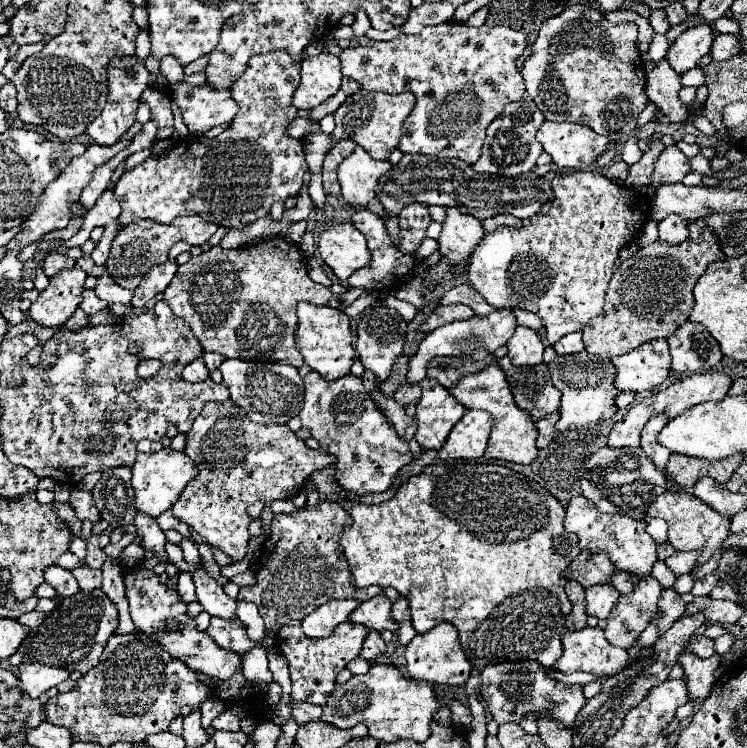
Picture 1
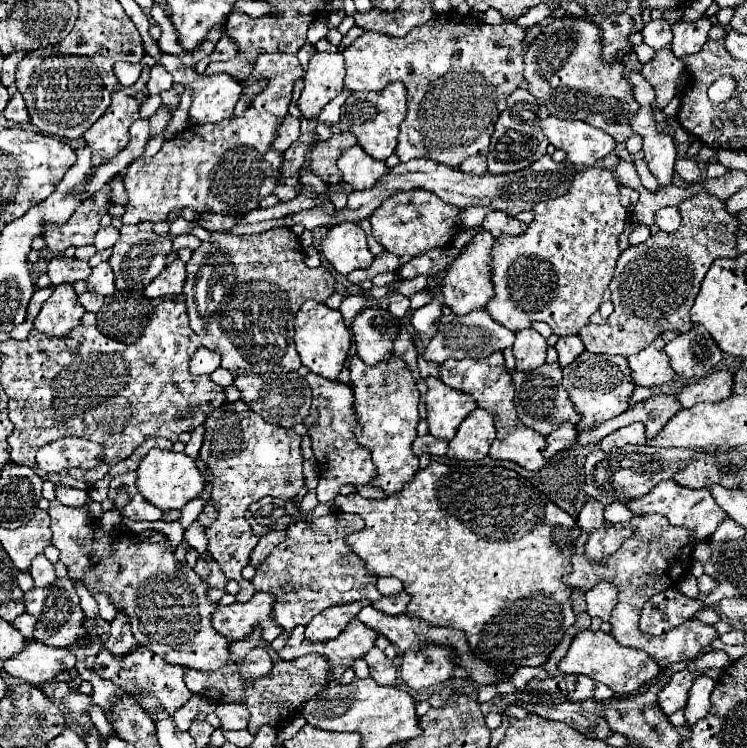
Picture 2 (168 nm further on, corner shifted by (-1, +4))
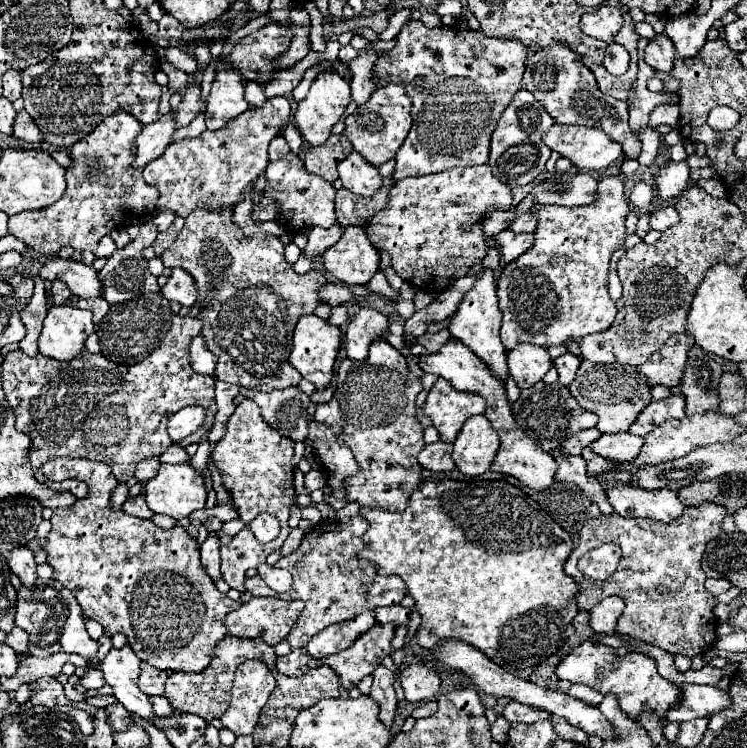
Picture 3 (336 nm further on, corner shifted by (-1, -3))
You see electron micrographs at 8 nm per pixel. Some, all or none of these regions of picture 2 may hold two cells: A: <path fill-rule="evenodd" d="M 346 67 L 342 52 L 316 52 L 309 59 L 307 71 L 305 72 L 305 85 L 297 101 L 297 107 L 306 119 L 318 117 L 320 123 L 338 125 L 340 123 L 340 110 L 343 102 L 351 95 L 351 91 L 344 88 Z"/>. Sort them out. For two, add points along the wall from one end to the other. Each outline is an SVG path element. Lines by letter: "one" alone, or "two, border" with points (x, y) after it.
A: two, border (345, 89), (333, 98), (320, 111), (318, 116)

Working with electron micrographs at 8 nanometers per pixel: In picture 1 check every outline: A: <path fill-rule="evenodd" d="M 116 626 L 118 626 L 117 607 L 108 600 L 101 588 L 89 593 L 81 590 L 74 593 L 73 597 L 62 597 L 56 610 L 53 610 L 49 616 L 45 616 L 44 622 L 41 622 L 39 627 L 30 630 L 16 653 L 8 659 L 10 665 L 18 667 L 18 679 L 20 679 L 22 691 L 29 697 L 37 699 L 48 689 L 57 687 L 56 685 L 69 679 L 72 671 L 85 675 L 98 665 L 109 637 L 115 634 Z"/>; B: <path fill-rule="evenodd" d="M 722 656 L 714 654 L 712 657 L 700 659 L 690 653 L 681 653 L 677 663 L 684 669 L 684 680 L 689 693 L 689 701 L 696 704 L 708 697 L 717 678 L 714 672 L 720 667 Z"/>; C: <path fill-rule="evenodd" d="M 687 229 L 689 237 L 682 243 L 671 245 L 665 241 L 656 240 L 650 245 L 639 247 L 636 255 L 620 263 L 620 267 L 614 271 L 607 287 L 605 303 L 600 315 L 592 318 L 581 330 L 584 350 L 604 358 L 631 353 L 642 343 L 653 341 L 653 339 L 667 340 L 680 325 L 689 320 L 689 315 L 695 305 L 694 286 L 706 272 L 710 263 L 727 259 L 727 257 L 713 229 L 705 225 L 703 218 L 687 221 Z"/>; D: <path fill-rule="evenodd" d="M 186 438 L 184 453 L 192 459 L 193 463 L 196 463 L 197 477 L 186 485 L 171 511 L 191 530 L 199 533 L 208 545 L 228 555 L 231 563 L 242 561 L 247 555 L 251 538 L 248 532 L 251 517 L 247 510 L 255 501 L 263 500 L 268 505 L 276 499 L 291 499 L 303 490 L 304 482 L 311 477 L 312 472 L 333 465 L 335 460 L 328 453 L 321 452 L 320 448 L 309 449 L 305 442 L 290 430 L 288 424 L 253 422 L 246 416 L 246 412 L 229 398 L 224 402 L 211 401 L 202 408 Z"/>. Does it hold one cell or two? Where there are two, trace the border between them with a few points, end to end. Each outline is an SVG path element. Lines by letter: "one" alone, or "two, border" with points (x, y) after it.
A: two, border (16, 666), (20, 662), (34, 661), (52, 666), (63, 666), (70, 672)
B: one
C: one
D: one

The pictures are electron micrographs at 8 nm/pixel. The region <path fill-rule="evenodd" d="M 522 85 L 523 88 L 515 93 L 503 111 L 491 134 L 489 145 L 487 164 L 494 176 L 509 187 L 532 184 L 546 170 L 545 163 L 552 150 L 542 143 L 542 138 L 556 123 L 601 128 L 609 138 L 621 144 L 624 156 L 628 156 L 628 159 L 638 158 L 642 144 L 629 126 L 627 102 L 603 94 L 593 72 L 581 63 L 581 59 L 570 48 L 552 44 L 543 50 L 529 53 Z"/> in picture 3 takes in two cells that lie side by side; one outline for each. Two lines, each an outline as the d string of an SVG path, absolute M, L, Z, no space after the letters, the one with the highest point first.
M552 44L543 50L529 53L522 85L543 105L556 123L601 128L609 138L621 144L624 156L628 156L628 159L638 158L642 144L629 126L627 102L603 94L593 72L581 63L581 59L570 48Z
M519 89L491 134L487 164L494 176L509 187L532 184L546 170L545 163L551 156L552 150L542 143L542 138L553 124L556 124L555 120L545 111L543 105L527 89Z

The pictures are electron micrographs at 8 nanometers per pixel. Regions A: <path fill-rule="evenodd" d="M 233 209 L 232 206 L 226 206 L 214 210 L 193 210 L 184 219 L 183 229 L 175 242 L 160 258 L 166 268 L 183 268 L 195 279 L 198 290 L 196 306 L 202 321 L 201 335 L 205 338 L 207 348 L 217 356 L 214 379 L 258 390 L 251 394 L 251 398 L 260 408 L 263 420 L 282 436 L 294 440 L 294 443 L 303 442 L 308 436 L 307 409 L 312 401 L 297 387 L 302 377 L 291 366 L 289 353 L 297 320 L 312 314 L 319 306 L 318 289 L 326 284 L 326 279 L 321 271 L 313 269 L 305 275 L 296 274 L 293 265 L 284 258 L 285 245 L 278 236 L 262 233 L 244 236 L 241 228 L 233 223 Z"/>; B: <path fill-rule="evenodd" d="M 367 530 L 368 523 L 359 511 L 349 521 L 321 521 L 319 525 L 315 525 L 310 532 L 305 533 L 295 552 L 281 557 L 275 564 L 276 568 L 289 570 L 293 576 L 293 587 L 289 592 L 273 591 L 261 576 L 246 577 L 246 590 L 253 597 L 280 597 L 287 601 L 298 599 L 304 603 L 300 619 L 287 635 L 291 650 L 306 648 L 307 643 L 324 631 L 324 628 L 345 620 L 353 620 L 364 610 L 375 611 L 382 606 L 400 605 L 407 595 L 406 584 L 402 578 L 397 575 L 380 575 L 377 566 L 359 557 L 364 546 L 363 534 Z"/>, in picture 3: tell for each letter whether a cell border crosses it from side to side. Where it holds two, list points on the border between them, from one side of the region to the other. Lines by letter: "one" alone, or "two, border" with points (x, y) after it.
A: two, border (296, 387), (290, 385), (288, 387), (259, 392)
B: one

